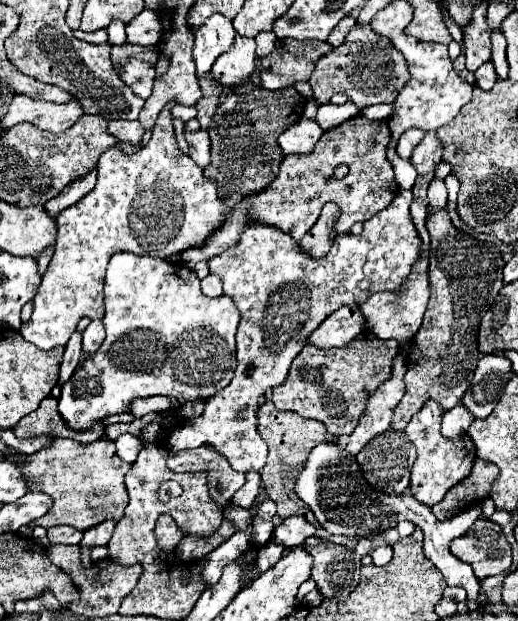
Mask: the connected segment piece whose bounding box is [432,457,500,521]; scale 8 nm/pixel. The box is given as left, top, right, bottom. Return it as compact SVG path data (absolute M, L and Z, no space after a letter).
M476 457L470 475L460 483L456 483L440 503L432 505L436 519L438 521L452 519L454 515L476 505L478 501L484 501L490 495L490 489L498 475L500 471L494 463Z

